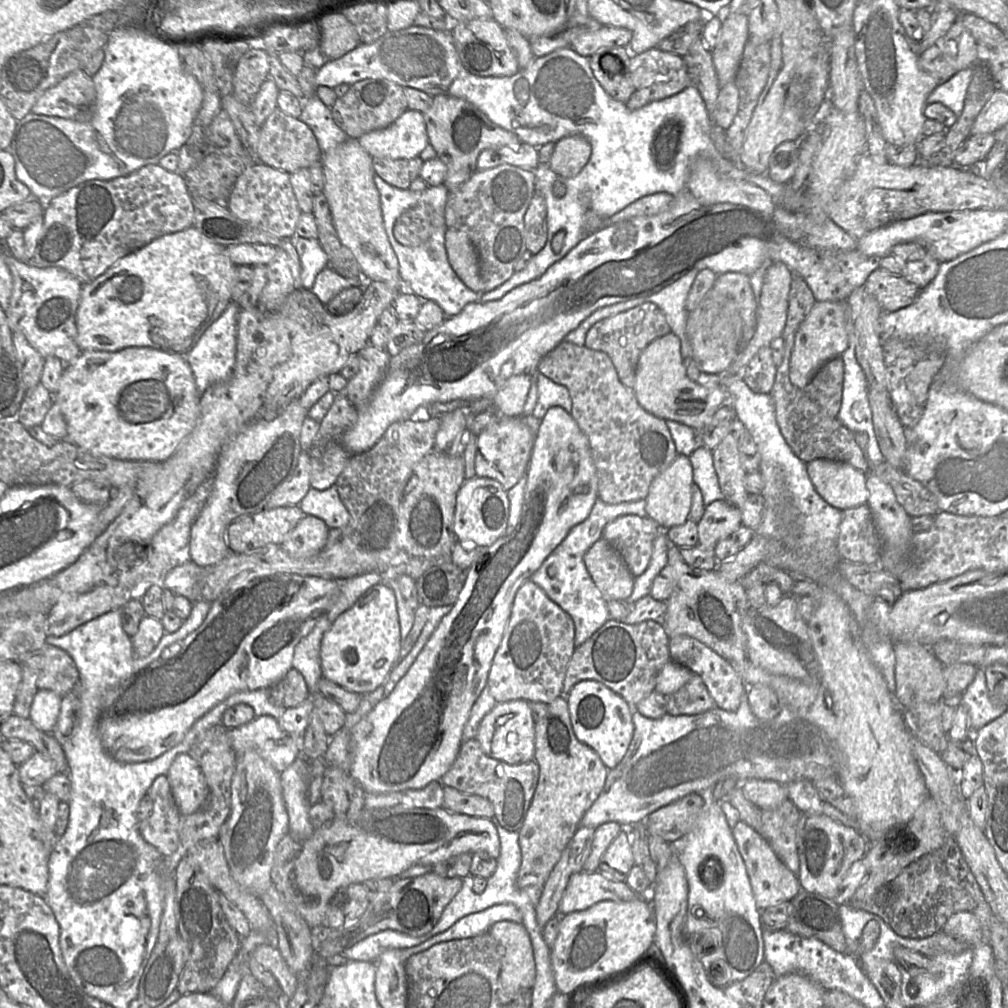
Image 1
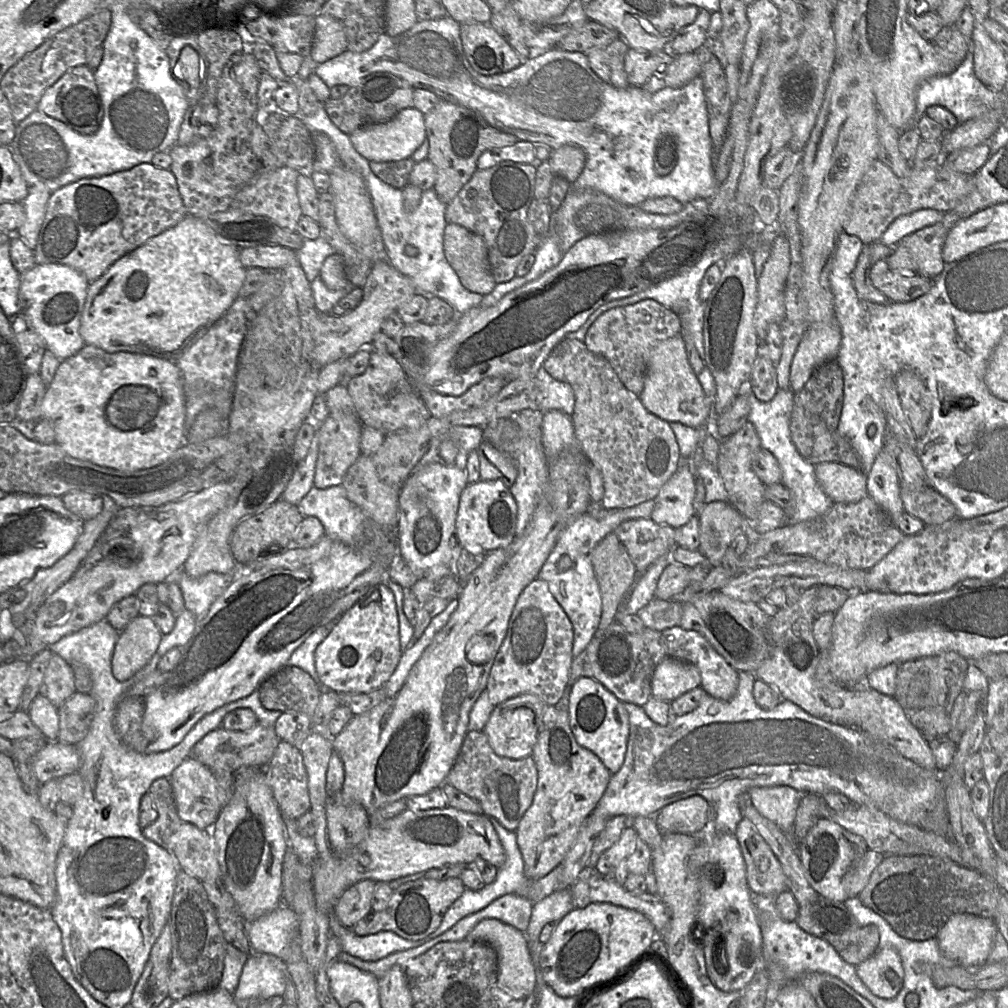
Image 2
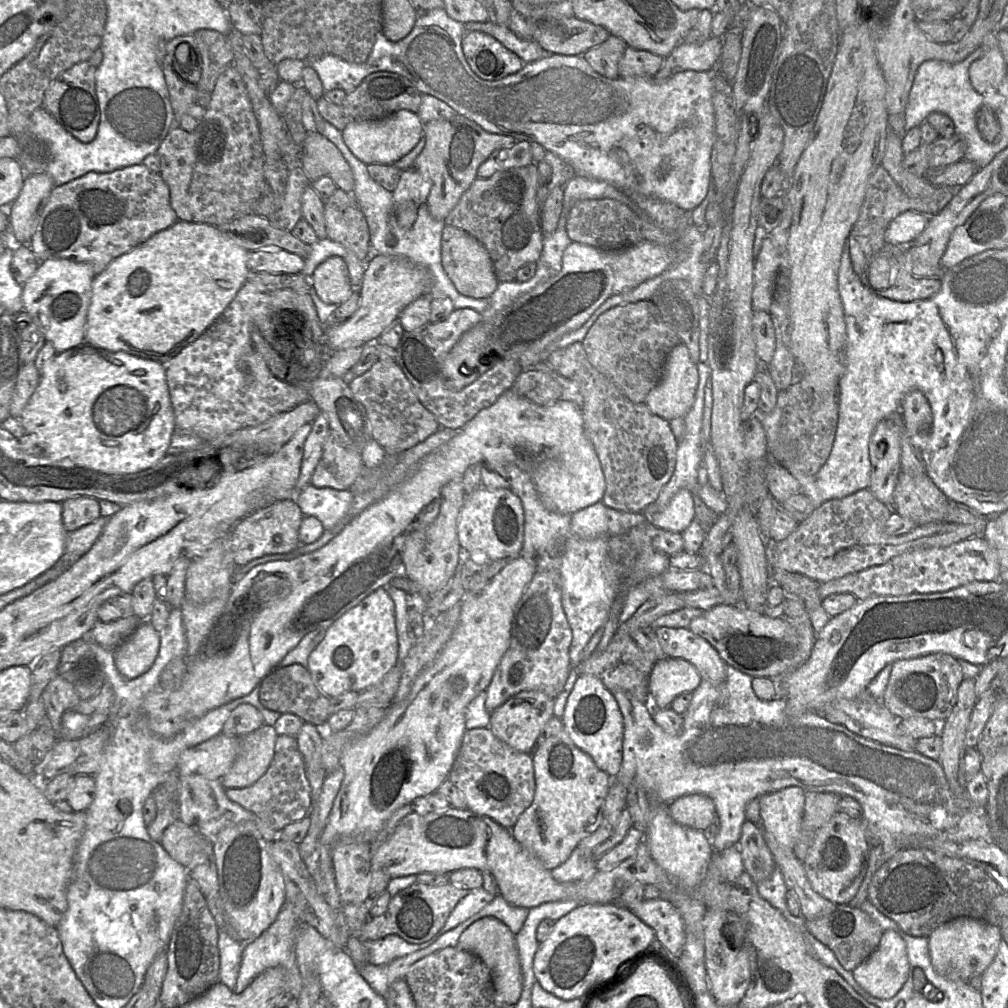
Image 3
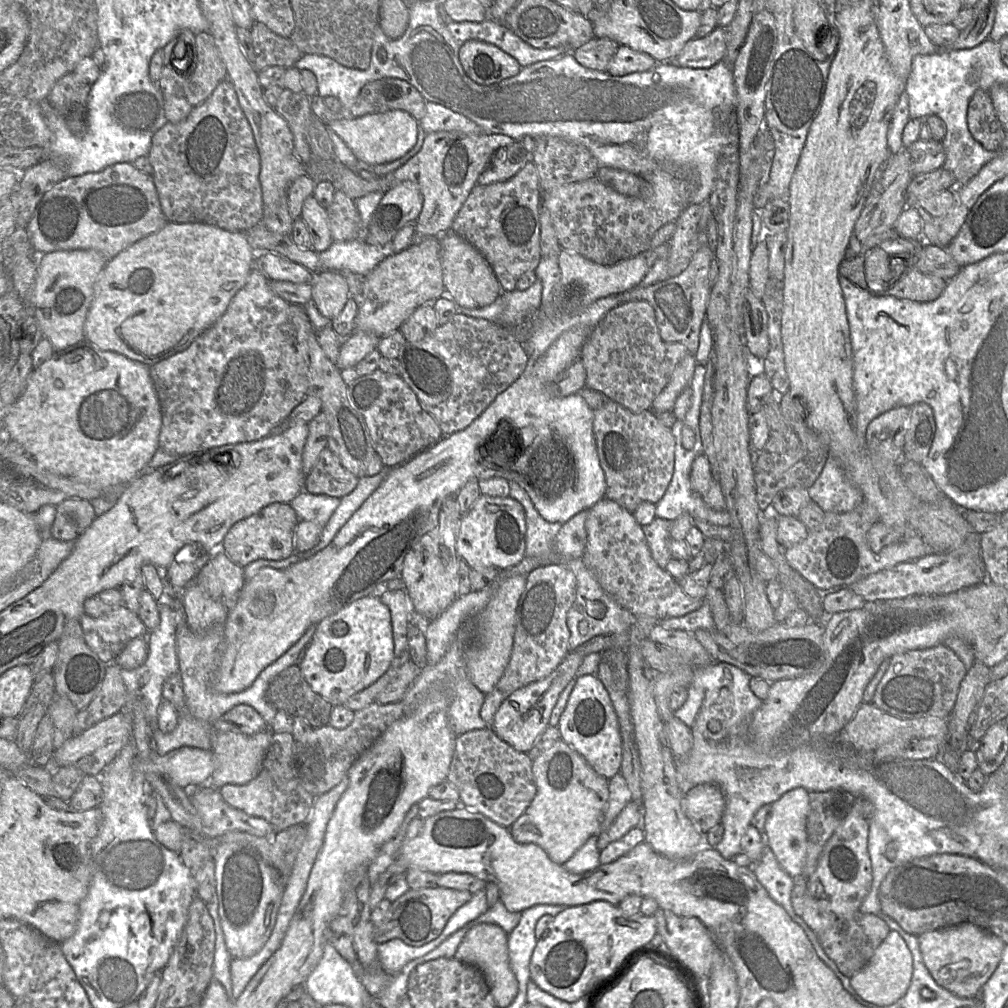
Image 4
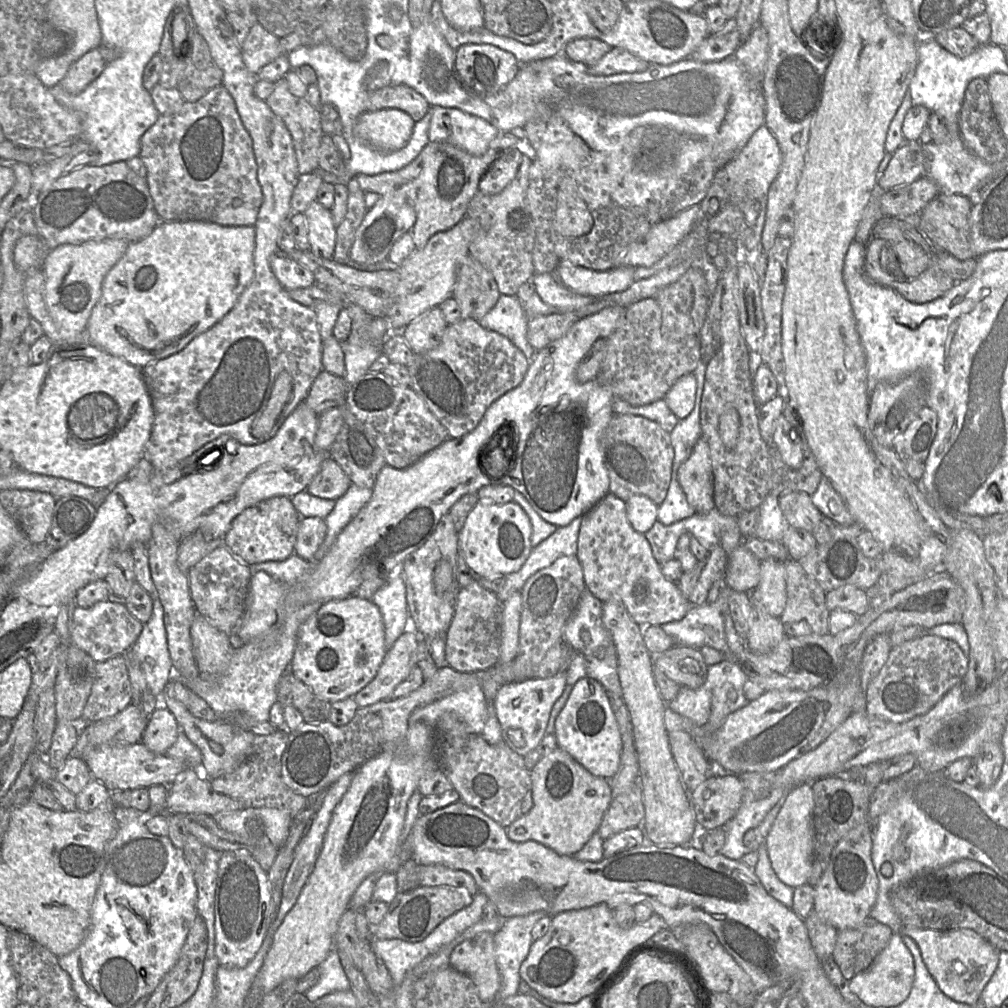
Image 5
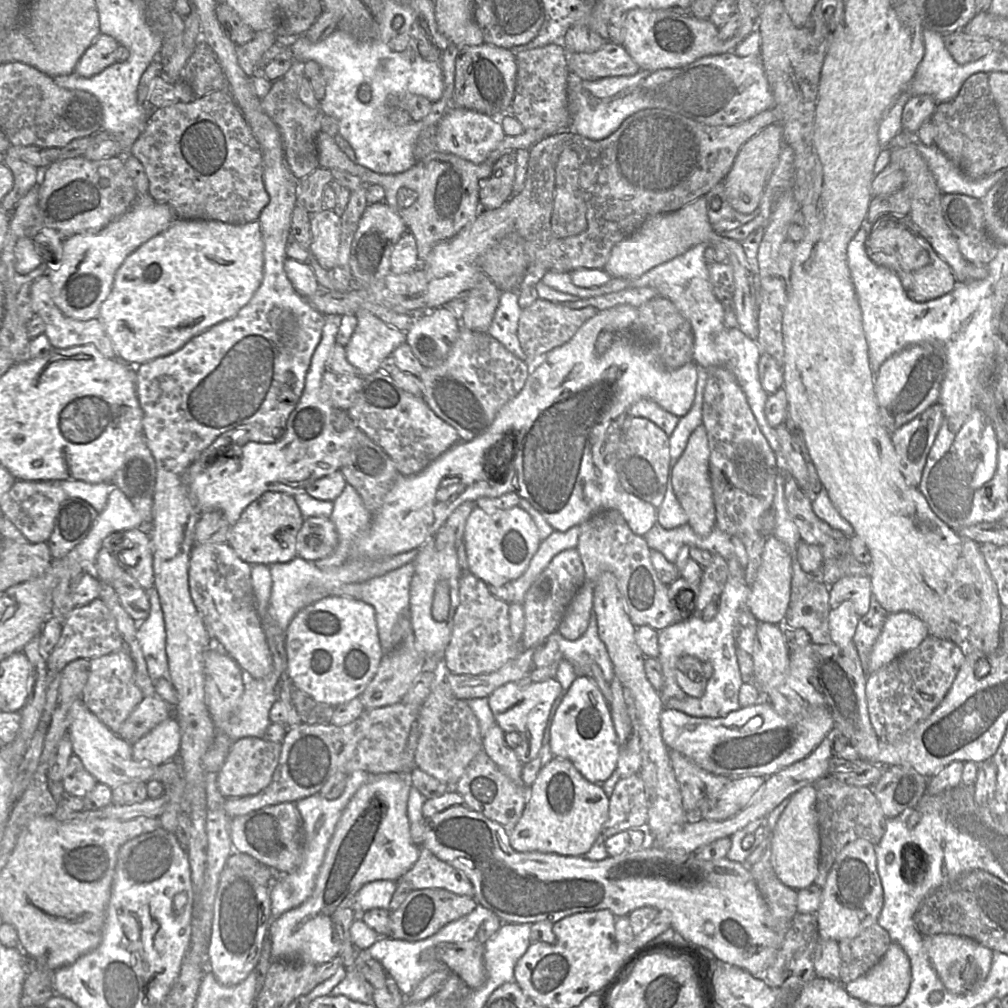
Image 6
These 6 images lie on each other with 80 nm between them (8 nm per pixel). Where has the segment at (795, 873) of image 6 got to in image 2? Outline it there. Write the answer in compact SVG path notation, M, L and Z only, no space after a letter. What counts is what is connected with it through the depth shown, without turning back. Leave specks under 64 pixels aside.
M786 785L752 787L747 791L758 812L784 833L792 831L801 793Z

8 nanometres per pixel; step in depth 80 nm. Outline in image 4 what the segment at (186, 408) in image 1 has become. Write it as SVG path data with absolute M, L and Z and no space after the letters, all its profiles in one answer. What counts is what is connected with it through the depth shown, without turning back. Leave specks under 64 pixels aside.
M86 339L64 350L54 351L53 355L40 367L33 369L26 387L19 399L6 411L3 423L8 440L19 443L44 469L62 476L74 477L79 481L100 489L113 489L131 483L149 465L159 449L159 434L162 426L162 413L159 399L150 375L150 367L112 351L102 351Z

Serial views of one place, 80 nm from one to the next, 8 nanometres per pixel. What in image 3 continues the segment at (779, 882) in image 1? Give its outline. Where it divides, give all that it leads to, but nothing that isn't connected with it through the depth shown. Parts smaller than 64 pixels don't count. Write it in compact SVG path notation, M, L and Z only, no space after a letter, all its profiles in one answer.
M746 819L742 825L738 846L745 872L756 884L771 876L776 861L763 838L760 825Z

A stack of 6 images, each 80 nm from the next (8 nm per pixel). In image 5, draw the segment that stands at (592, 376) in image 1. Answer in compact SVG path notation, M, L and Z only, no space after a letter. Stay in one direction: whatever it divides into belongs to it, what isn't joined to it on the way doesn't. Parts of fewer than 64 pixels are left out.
M615 413L602 434L601 446L609 475L609 493L623 501L633 495L646 496L658 506L664 501L674 460L670 433L645 417Z

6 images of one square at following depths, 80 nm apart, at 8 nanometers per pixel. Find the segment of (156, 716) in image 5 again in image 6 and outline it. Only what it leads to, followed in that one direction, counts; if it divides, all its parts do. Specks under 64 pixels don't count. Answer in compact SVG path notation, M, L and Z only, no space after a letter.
M170 716L132 744L132 757L137 762L147 761L153 766L159 766L177 756L180 748L180 740L180 726L175 717Z

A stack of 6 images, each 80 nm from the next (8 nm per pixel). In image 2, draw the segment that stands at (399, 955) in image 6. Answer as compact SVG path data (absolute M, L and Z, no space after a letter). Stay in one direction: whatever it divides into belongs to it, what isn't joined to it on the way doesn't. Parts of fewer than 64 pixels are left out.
M330 915L330 929L331 932L339 939L341 948L343 952L346 952L352 956L360 958L364 961L375 962L381 960L393 953L404 951L412 948L422 946L426 943L423 942L420 944L418 940L412 941L400 937L396 933L387 931L381 931L377 934L368 935L368 936L358 936L351 929L348 929L341 925L337 920Z

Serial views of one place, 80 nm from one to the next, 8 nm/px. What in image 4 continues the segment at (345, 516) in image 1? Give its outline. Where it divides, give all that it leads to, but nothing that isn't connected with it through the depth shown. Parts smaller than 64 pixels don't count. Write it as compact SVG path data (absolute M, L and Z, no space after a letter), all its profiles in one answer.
M302 490L290 502L300 520L309 520L324 527L340 504L341 498L311 494Z

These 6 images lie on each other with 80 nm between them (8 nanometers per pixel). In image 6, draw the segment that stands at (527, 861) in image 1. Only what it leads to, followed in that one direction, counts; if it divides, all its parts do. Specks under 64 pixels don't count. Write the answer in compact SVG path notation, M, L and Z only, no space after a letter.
M553 757L529 788L521 818L509 827L510 845L517 852L584 856L601 835L608 818L609 802L601 784L586 780L569 760Z

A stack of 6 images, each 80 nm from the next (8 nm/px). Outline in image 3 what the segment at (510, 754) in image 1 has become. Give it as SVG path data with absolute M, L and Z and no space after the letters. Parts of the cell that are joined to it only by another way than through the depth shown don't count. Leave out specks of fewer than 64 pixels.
M525 690L509 698L490 715L489 729L501 741L522 752L530 753L547 721L553 716L555 700L537 690Z

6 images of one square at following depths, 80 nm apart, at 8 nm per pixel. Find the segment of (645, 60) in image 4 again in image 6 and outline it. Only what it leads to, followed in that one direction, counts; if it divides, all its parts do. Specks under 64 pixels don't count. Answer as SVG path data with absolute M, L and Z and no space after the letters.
M606 41L598 50L591 53L569 53L568 72L573 72L578 77L587 81L594 81L606 77L633 76L640 71L640 67L635 63L625 48L612 41Z

